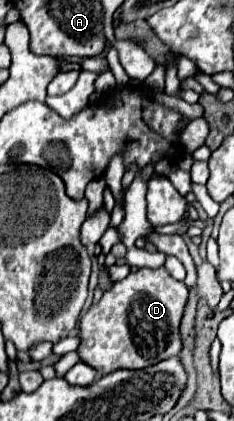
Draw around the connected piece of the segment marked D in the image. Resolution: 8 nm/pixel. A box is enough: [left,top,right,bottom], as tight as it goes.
[80,268,188,374]

